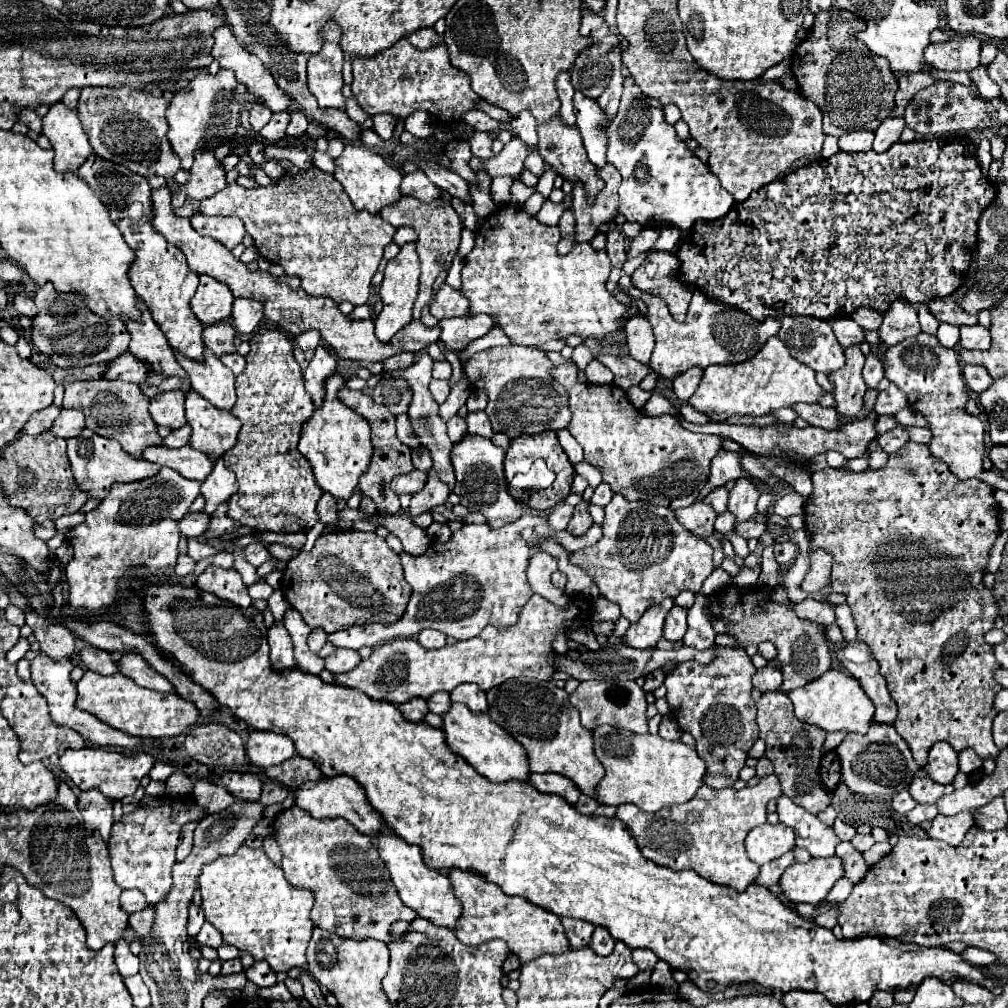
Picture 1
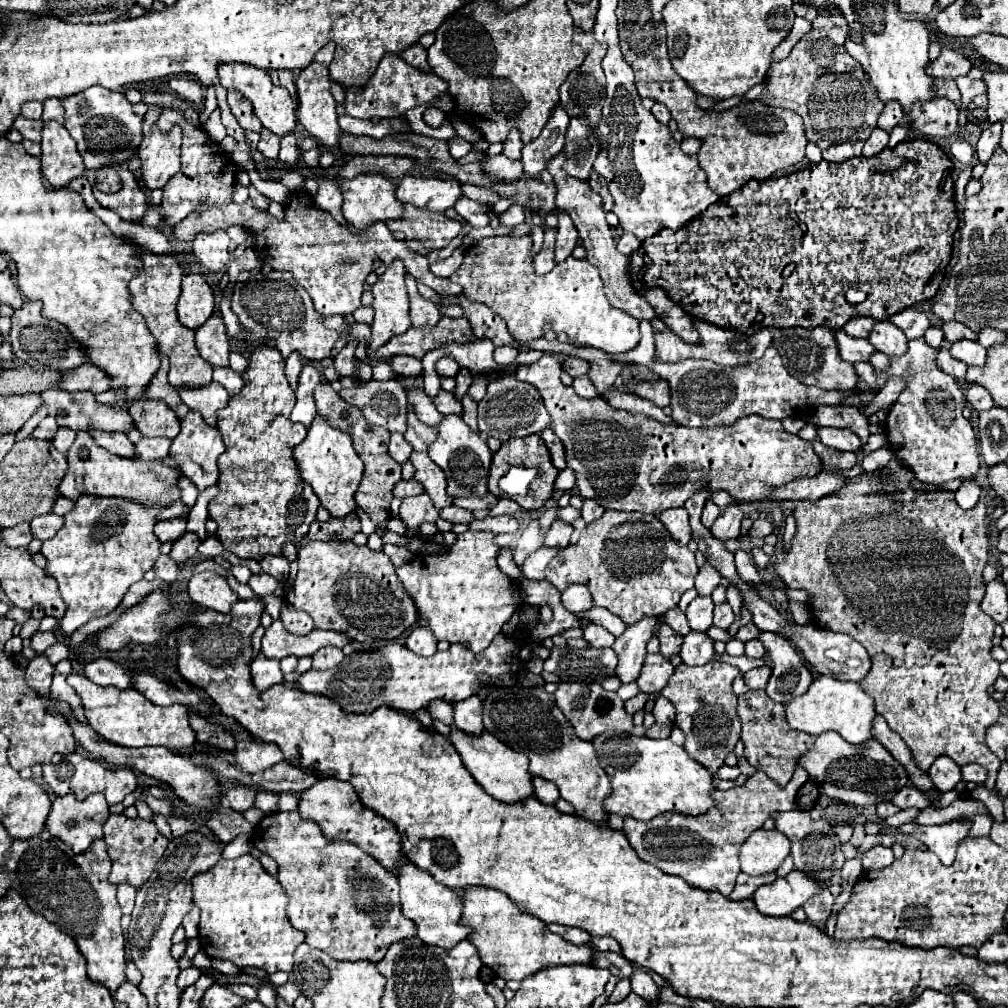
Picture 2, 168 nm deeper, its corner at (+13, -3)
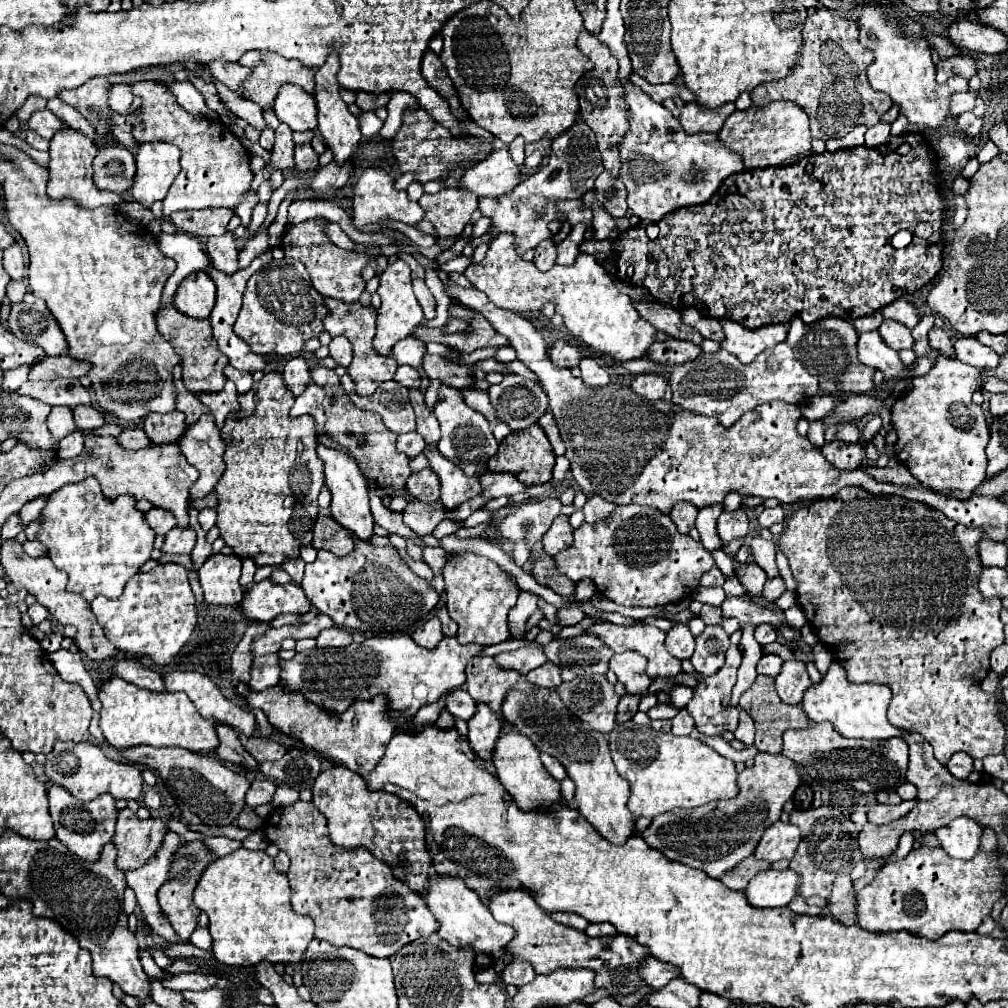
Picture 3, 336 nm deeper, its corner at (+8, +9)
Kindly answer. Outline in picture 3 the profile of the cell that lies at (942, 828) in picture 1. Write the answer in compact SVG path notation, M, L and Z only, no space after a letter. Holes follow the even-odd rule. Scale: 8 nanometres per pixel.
M957 817L949 823L949 827L935 831L941 847L957 859L973 859L977 855L981 833L983 827L969 817Z

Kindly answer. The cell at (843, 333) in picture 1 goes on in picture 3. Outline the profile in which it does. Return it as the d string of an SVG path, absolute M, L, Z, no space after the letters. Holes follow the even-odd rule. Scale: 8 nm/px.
M877 331L861 333L857 347L859 347L861 363L881 371L887 379L905 379L909 375L909 367L903 365L897 351L893 351L891 347L885 347Z

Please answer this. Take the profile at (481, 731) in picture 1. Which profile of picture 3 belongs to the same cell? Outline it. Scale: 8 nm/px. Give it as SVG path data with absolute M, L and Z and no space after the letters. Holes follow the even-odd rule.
M517 731L503 733L493 751L493 765L497 769L499 781L503 783L503 787L507 787L509 795L523 811L545 811L555 803L563 803L561 785L545 771L537 747L533 747L533 743L525 735Z

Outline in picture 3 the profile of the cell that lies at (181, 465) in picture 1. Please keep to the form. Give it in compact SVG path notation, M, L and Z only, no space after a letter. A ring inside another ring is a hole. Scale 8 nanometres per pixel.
M89 405L75 407L73 417L75 417L77 427L81 427L81 429L95 429L95 427L101 427L105 423L103 415L99 411L95 411L93 407L89 407Z

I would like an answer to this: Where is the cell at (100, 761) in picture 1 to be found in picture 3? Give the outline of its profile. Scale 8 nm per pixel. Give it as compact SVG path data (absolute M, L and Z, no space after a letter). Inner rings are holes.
M81 741L81 743L57 743L55 749L47 755L45 761L45 775L51 783L67 789L71 795L75 795L77 801L93 801L103 793L111 793L113 799L133 799L133 801L141 801L143 799L143 779L141 779L141 771L135 765L125 765L125 763L115 763L111 759L107 759L103 755L103 751L89 743L89 741Z

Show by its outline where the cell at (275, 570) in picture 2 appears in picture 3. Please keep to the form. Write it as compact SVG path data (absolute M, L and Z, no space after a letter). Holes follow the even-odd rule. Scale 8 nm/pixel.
M287 559L287 563L283 565L283 569L291 575L291 581L301 585L301 575L305 571L305 561L303 559Z

